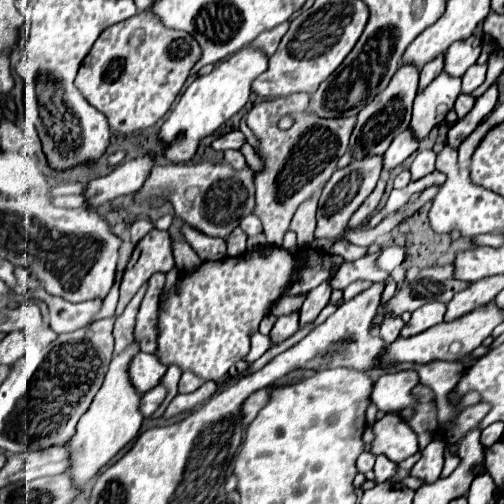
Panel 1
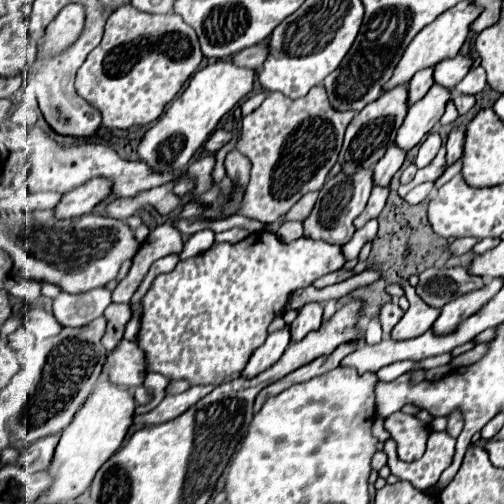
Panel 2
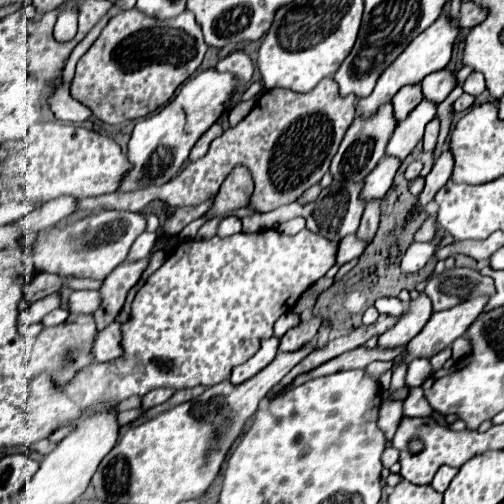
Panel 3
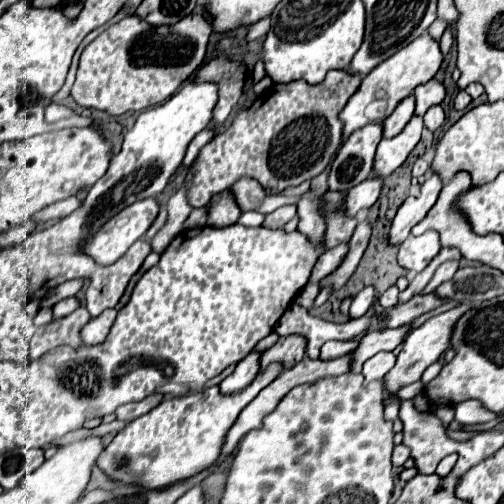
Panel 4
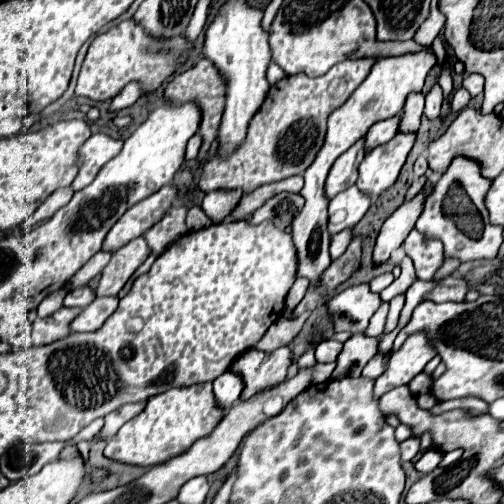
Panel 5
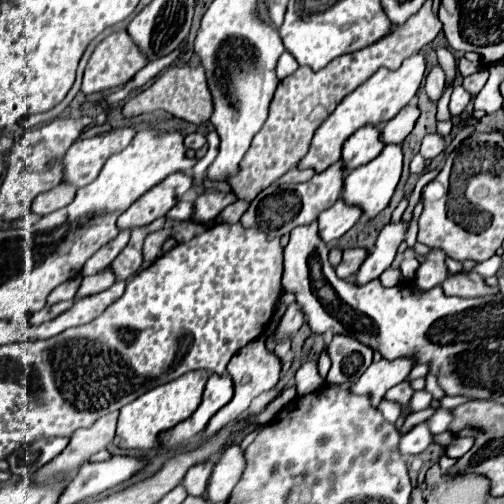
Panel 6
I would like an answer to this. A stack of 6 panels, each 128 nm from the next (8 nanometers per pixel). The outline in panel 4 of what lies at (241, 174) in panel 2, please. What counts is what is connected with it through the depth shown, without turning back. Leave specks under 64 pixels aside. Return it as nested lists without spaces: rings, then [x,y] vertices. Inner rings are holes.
[[[244,178],[244,180],[240,180],[240,182],[236,182],[236,186],[232,186],[232,190],[234,190],[234,196],[236,196],[236,202],[238,202],[238,206],[246,212],[246,210],[256,210],[260,204],[262,204],[262,200],[266,198],[266,196],[270,196],[270,192],[268,190],[264,190],[256,180],[252,180],[252,178]],[[194,208],[192,214],[184,222],[184,230],[188,230],[188,228],[200,228],[204,224],[206,224],[206,210],[204,208]]]

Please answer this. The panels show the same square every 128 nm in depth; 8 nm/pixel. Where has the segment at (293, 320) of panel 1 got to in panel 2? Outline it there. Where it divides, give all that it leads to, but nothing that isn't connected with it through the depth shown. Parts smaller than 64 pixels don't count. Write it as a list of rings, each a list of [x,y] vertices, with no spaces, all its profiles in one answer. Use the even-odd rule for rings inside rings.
[[[288,326],[284,330],[278,330],[278,332],[268,334],[266,342],[252,352],[248,366],[242,370],[242,376],[244,378],[254,378],[260,372],[264,372],[266,368],[270,368],[272,364],[276,364],[278,358],[284,354],[284,350],[286,350],[288,344],[290,344]]]

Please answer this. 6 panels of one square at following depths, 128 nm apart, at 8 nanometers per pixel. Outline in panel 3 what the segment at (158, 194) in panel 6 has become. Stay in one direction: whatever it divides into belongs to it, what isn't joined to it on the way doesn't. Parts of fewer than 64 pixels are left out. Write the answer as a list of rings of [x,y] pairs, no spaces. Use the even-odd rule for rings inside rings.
[[[104,210],[86,216],[78,222],[56,226],[46,234],[32,238],[32,256],[38,272],[52,272],[58,276],[78,276],[104,280],[124,258],[132,242],[146,230],[146,216],[142,212],[128,210]]]

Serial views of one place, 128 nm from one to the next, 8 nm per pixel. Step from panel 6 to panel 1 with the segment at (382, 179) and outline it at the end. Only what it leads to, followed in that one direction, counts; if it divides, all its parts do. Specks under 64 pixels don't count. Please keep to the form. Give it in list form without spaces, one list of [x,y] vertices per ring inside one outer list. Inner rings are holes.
[[[440,74],[424,92],[414,100],[410,132],[416,140],[428,136],[428,132],[444,120],[444,116],[454,108],[454,102],[460,94],[460,78]]]

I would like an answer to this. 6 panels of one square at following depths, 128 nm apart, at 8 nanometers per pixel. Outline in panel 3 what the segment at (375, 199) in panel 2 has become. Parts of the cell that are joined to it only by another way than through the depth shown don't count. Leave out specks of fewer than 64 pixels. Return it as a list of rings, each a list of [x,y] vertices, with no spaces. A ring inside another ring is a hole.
[[[372,200],[372,204],[366,204],[356,236],[364,242],[370,242],[378,230],[378,218],[380,218],[380,200]]]

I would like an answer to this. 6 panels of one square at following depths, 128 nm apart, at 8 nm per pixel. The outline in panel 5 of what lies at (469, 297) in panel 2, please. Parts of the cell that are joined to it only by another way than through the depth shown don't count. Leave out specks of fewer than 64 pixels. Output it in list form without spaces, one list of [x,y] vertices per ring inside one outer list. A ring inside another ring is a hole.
[[[424,332],[412,334],[398,352],[390,354],[386,370],[374,380],[374,398],[380,398],[396,386],[408,384],[434,356],[436,352],[428,346]]]

